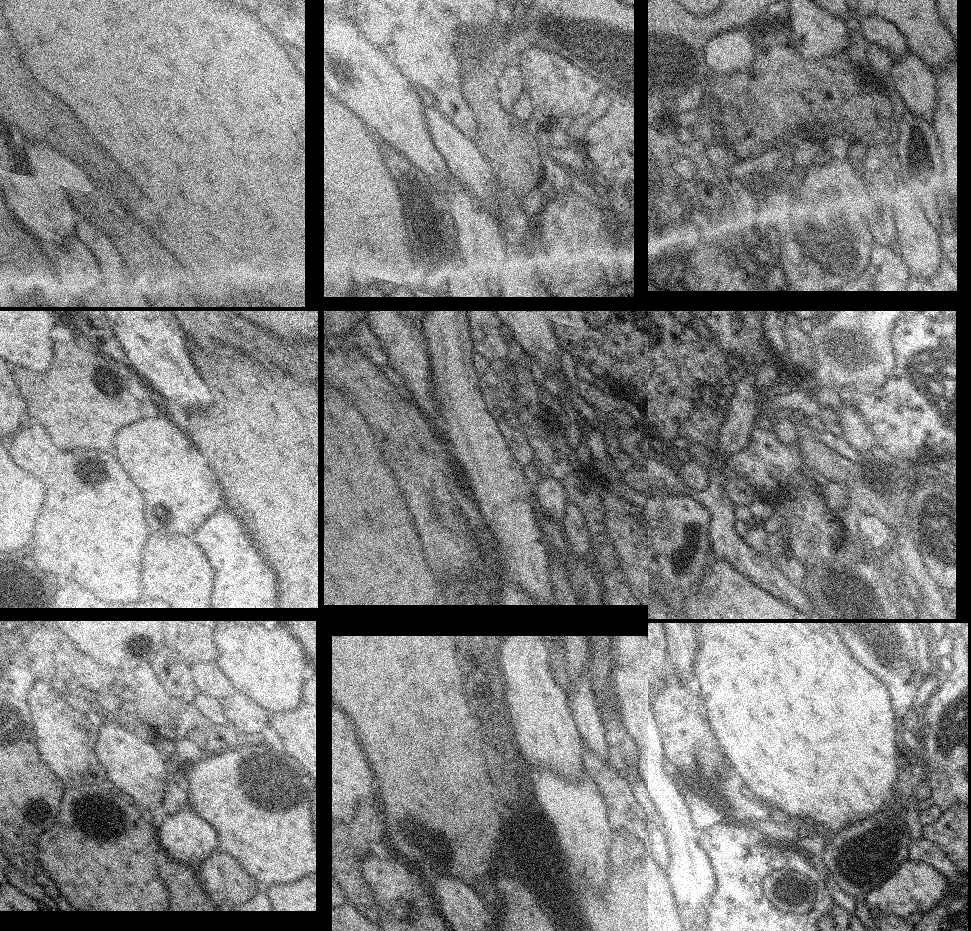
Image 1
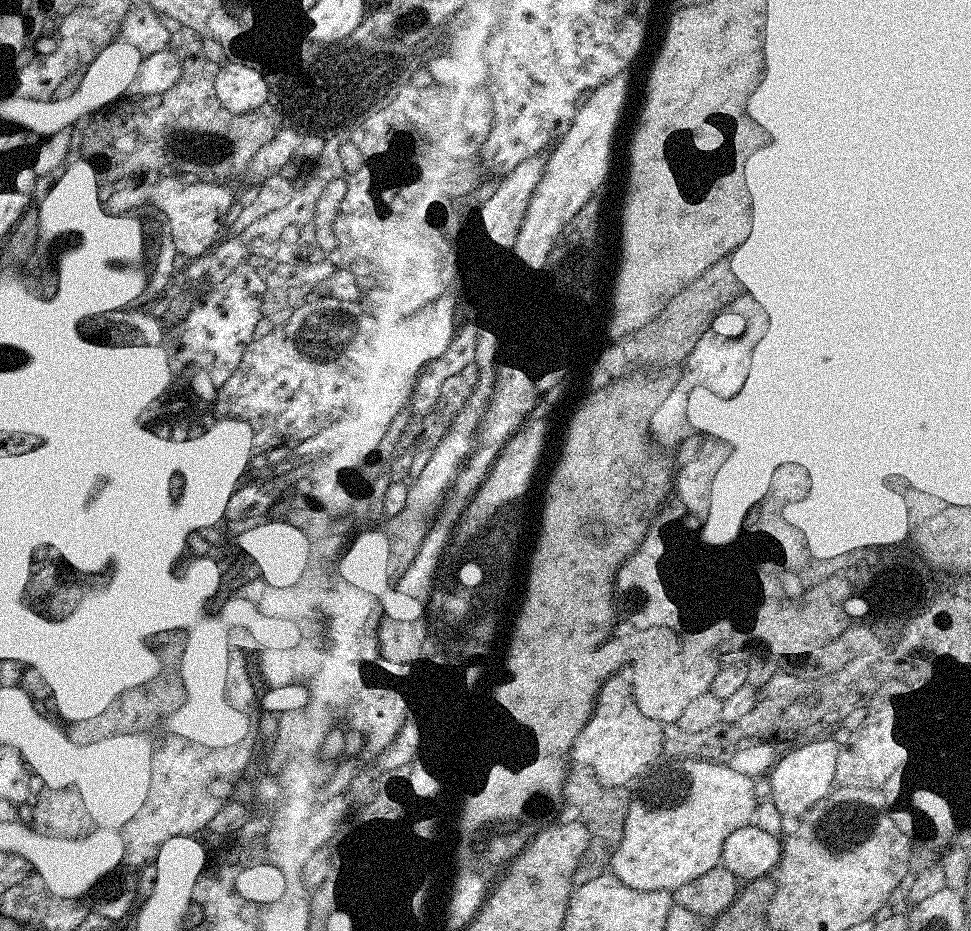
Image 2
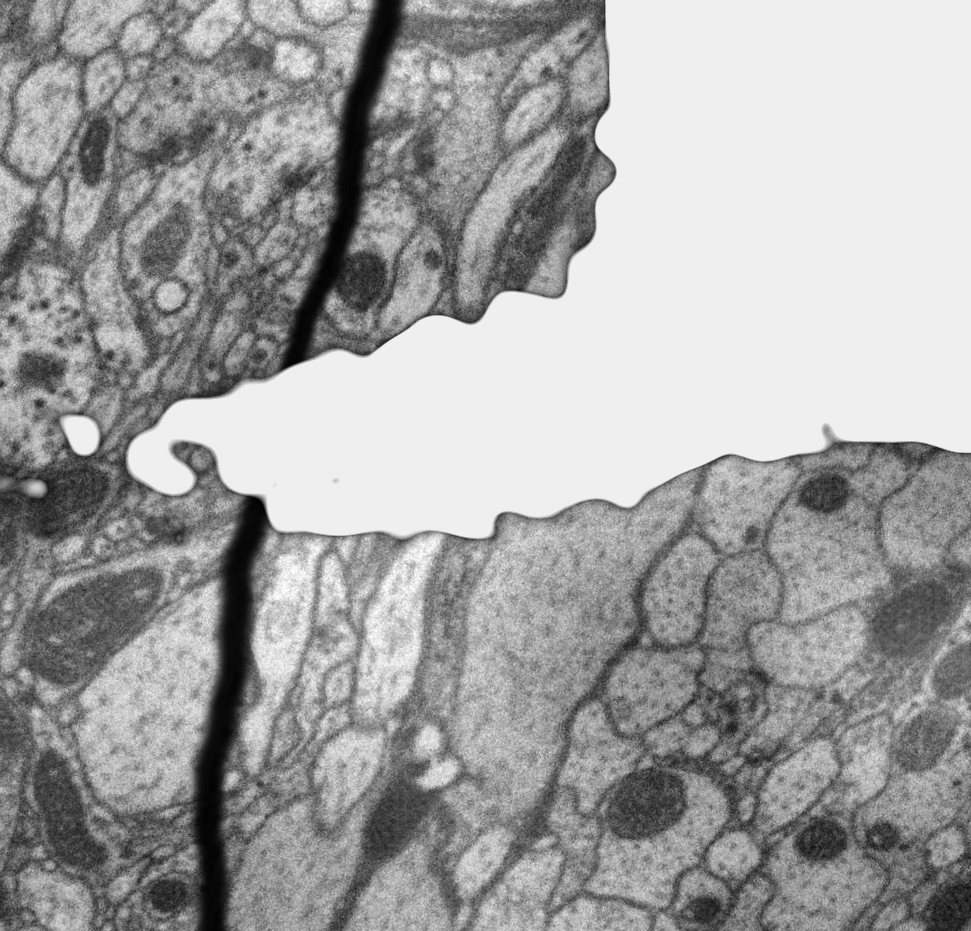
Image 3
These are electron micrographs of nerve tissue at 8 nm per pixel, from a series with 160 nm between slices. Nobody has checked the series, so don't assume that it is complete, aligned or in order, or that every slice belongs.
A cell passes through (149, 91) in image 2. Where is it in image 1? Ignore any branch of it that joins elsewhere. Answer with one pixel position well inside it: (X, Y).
(815, 33)

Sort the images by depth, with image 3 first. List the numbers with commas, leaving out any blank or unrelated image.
3, 1, 2

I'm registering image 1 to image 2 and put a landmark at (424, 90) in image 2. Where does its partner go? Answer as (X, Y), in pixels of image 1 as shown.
(553, 66)

